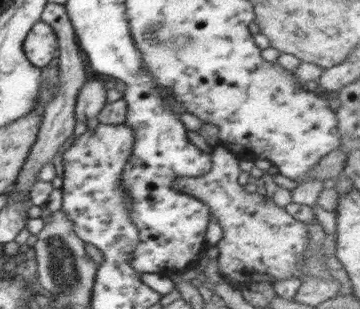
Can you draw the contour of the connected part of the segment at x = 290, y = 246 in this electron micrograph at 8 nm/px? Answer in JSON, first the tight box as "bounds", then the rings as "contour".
{"bounds":[174,145,309,287],"contour":[[[217,145],[211,153],[212,168],[209,173],[199,177],[181,177],[176,180],[174,185],[179,191],[195,196],[203,203],[206,203],[211,210],[211,214],[219,221],[223,228],[223,236],[221,241],[217,243],[219,255],[217,263],[219,263],[219,271],[223,273],[225,281],[234,286],[241,285],[246,287],[247,282],[275,282],[286,279],[304,280],[307,276],[305,268],[305,259],[307,259],[307,251],[309,251],[309,229],[305,222],[294,219],[285,208],[279,207],[273,203],[271,199],[265,199],[265,196],[257,194],[249,194],[243,185],[237,182],[237,178],[241,172],[239,169],[239,159],[225,145]]]}

